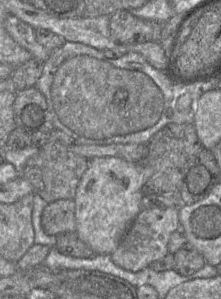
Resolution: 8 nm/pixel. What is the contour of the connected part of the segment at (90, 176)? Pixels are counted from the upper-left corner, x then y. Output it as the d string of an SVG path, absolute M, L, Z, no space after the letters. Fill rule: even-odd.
M94 157L76 189L75 220L79 238L96 254L111 255L141 209L143 186L150 168L119 157Z

